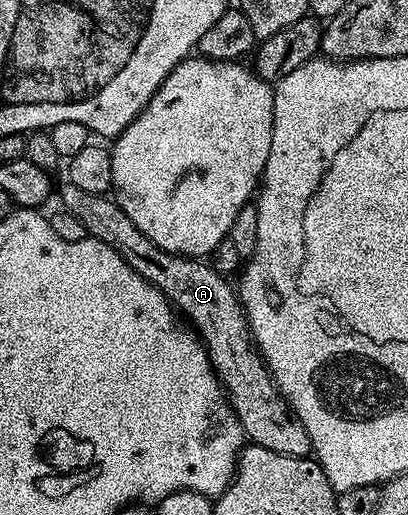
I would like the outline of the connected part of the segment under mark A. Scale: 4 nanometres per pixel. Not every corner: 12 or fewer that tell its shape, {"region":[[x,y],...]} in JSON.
{"region":[[58,187],[196,331],[252,445],[310,457],[234,283],[151,243],[116,199]]}

